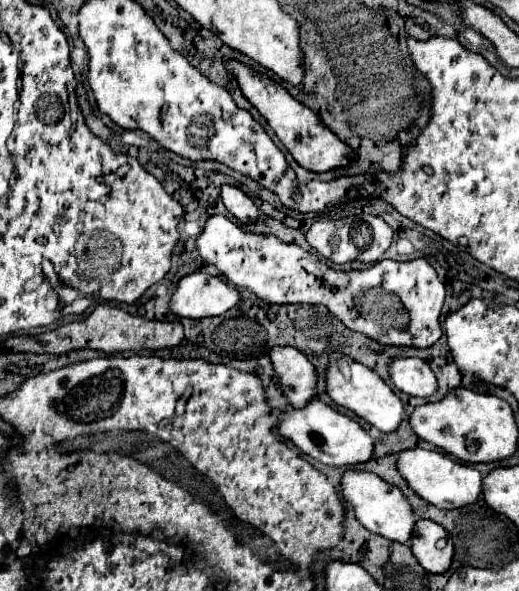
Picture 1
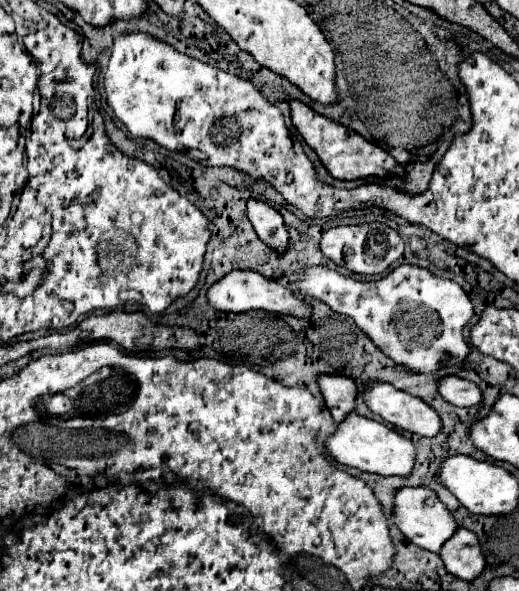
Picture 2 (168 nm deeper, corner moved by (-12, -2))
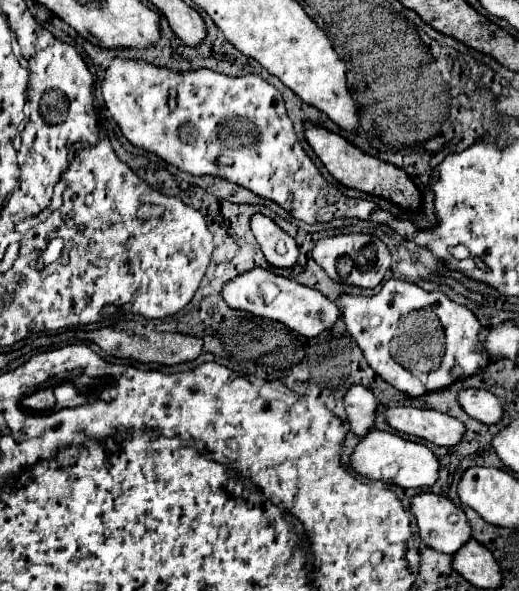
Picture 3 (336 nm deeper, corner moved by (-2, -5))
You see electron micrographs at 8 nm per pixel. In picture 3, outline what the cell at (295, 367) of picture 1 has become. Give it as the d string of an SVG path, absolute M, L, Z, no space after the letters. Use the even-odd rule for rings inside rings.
M352 385L346 395L342 397L342 403L346 407L346 417L350 423L350 431L358 437L366 435L374 427L374 411L376 411L376 399L370 389L362 385Z

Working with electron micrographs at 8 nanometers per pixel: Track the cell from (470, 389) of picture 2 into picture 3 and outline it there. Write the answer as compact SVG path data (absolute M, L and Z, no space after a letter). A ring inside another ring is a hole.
M462 389L458 391L458 405L476 421L492 425L498 423L502 417L500 401L484 389Z

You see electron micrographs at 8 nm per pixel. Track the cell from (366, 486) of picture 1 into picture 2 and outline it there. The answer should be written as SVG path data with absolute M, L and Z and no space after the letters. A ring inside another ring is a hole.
M402 488L396 492L394 498L394 522L398 524L398 528L404 532L404 536L430 552L438 552L446 540L450 540L458 528L458 522L454 520L452 512L440 502L440 498L436 496L436 492L432 492L430 488Z

